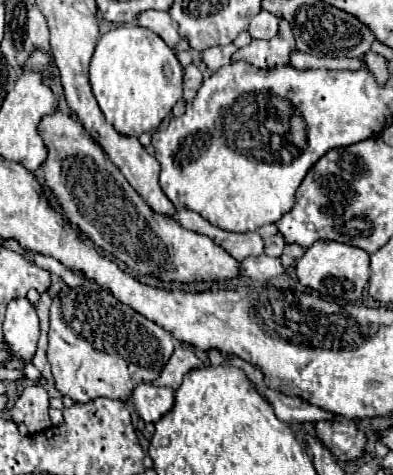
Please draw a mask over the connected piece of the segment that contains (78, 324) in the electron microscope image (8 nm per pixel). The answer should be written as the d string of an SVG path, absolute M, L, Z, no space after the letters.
M87 281L85 287L79 287L79 297L77 291L71 289L63 289L53 295L51 315L49 315L47 361L55 377L55 387L61 391L61 395L69 395L77 403L87 403L97 397L125 401L135 385L143 381L151 381L161 373L173 349L175 349L175 339L171 333L167 333L163 327L155 325L153 321L145 319L131 307L119 303L111 293L103 291L91 281Z

